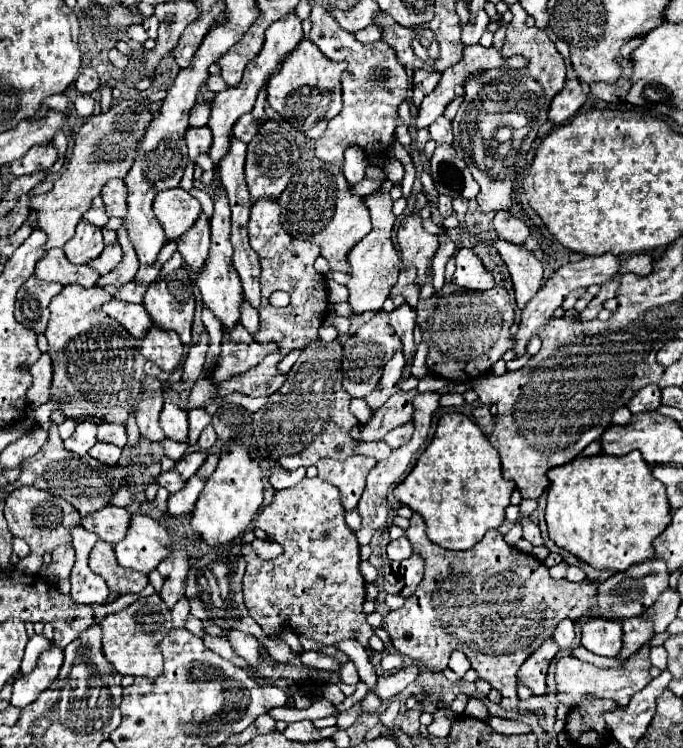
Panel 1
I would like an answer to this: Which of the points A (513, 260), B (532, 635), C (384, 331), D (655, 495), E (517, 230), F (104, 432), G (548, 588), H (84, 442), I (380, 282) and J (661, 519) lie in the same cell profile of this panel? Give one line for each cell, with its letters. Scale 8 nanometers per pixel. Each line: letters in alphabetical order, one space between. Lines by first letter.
A
B G
C
D J
E
F
H
I

